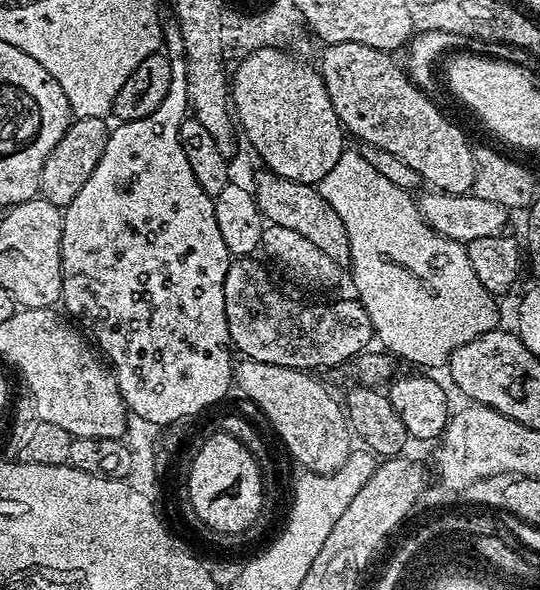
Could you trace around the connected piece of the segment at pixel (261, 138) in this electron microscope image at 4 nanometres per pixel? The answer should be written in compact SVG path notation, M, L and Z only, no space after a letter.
M256 46L254 50L239 63L239 68L233 71L229 83L229 99L233 104L233 115L238 126L247 134L251 147L263 158L262 166L273 174L289 181L318 185L337 165L341 153L345 149L343 135L345 128L340 123L333 109L333 101L329 101L329 93L323 84L323 76L314 66L302 63L290 50L282 46Z

